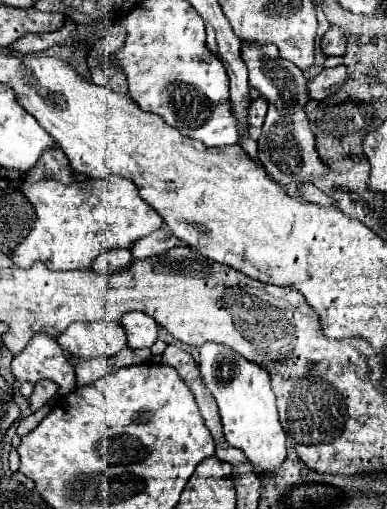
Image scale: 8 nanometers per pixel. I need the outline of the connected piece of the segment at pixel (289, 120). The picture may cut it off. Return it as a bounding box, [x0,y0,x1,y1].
[241,42,329,184]

